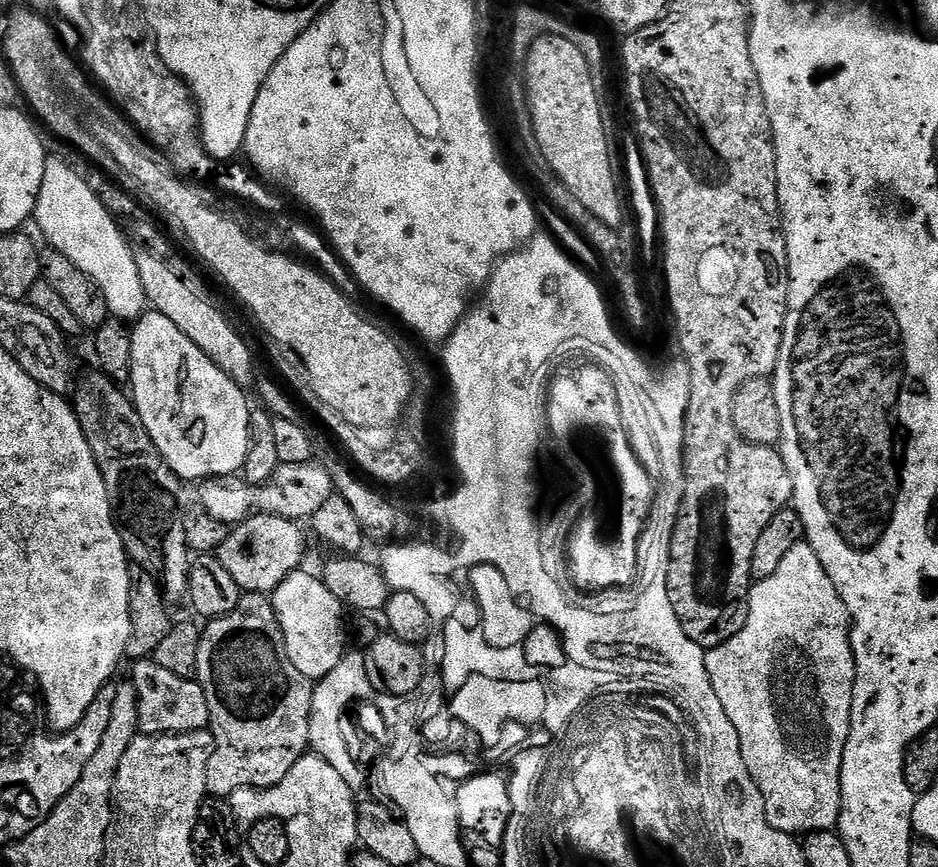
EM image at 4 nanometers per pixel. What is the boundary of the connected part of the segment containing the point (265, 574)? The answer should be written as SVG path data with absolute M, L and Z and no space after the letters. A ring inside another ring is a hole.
M253 514L229 531L228 537L220 543L218 559L220 565L234 578L234 582L244 594L271 594L291 572L301 567L300 559L304 556L304 536L300 533L301 525L295 520L281 516Z

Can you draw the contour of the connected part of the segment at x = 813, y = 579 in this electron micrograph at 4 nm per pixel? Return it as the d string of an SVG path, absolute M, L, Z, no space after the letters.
M807 542L795 544L792 549L787 551L786 556L782 558L782 562L778 565L778 570L774 570L774 574L770 574L764 580L756 580L755 583L751 585L751 588L752 593L748 596L748 608L746 604L746 611L743 613L742 623L733 631L732 637L730 637L726 643L705 651L704 665L706 666L706 674L710 674L710 686L714 686L714 694L718 694L718 702L722 702L722 710L726 710L726 718L730 718L730 722L738 734L738 742L742 750L742 762L746 762L746 770L750 774L754 786L758 786L758 790L762 794L762 798L764 799L764 816L768 819L769 826L774 830L787 832L789 834L827 832L835 829L840 823L840 771L842 770L842 754L844 753L844 747L848 741L848 731L852 728L852 691L854 690L854 682L856 681L856 659L852 653L852 638L850 635L848 611L844 605L843 598L838 594L834 584L830 582L830 578L826 572L822 570L822 564L818 562L818 556L814 554L812 547Z

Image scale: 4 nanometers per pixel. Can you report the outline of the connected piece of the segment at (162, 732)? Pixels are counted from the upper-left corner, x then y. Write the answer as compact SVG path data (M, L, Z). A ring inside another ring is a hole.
M155 659L135 661L131 665L130 683L136 691L134 724L146 736L183 736L200 734L208 728L210 710L206 706L204 686L199 679L187 680L171 670L162 670Z

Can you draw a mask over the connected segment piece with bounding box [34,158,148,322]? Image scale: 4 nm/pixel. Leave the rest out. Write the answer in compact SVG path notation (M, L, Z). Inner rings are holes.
M45 159L34 224L48 239L45 240L47 247L66 254L66 258L70 258L82 274L89 276L100 287L108 297L108 306L115 319L135 322L144 315L148 299L138 278L134 254L128 250L129 241L117 217L108 211L105 204L98 202L90 186L74 174L71 163Z

